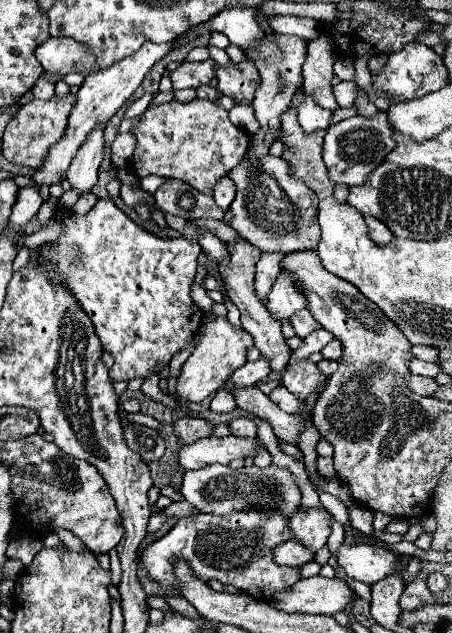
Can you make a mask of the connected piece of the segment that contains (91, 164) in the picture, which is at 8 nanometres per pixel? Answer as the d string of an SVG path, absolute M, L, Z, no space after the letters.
M104 126L94 128L86 136L84 144L80 146L80 150L76 152L68 166L66 172L68 182L80 192L88 192L98 180L96 174L102 160L104 160Z

